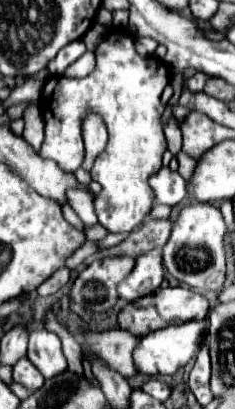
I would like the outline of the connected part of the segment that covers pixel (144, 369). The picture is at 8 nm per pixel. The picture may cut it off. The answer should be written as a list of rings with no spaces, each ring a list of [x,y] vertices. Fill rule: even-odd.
[[[190,321],[190,323],[166,327],[162,331],[152,331],[150,335],[140,337],[140,341],[132,353],[136,371],[150,375],[150,377],[162,377],[162,375],[172,375],[178,369],[186,367],[186,363],[196,355],[198,347],[200,347],[204,327],[206,327],[204,321]]]

